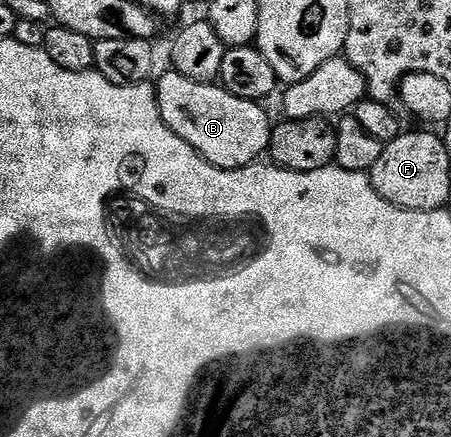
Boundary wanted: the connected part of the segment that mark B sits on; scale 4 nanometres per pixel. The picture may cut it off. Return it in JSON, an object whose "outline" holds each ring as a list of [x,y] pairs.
{"outline":[[[176,71],[168,72],[155,81],[157,102],[163,123],[183,143],[191,143],[207,163],[220,169],[245,169],[266,156],[271,120],[265,114],[264,104],[239,99],[220,84],[192,81]]]}

